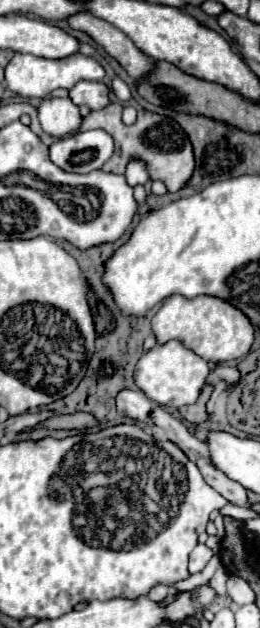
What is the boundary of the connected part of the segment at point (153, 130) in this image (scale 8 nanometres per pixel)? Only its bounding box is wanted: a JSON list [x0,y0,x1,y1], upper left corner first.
[81,103,193,193]

